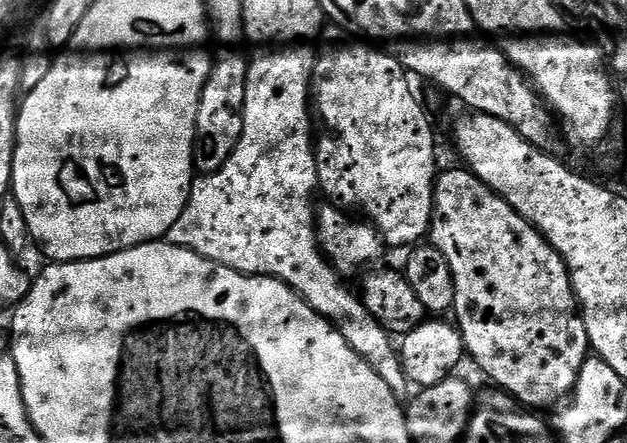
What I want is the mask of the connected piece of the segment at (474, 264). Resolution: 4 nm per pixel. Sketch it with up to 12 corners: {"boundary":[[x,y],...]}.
{"boundary":[[469,170],[428,239],[466,355],[523,408],[592,351],[566,262]]}

